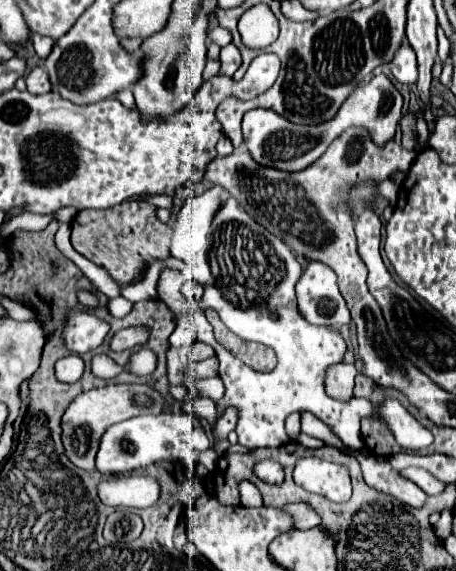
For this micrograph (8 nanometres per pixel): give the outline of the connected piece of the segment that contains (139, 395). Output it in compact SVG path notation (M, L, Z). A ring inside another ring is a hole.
M107 385L101 389L91 389L91 391L83 391L77 399L73 399L73 403L69 403L69 407L65 409L63 415L63 447L65 447L65 455L69 457L69 461L85 471L93 471L95 469L95 453L97 453L97 443L101 439L101 435L105 433L107 427L111 427L113 423L137 417L137 415L157 415L161 413L165 407L163 397L149 385Z

